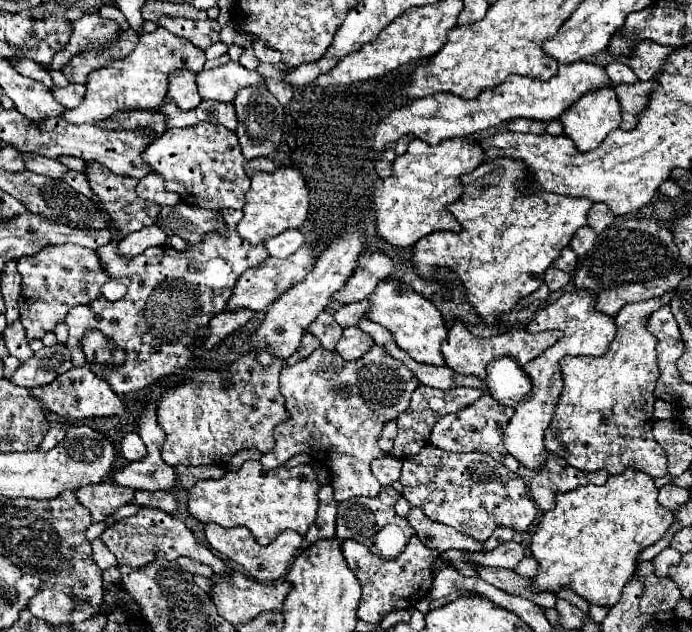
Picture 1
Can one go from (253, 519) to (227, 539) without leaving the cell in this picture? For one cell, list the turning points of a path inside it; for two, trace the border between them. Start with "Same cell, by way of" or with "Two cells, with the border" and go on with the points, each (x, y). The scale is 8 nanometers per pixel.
Two cells, with the border (204, 525), (215, 523), (228, 529), (245, 527), (250, 530), (255, 540), (264, 547), (271, 544), (285, 530), (298, 532), (304, 537)

